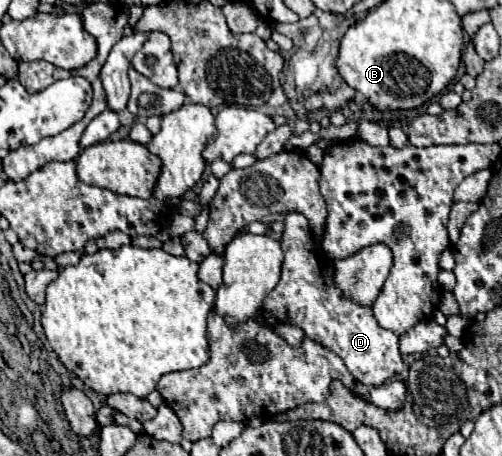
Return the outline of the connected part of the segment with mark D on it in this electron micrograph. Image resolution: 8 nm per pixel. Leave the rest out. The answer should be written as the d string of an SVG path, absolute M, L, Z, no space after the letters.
M290 212L286 218L282 250L282 278L278 286L264 298L264 308L270 310L280 322L290 320L292 324L310 332L314 340L320 340L326 348L334 350L358 382L366 386L378 386L372 388L366 398L370 404L384 410L400 410L404 406L406 386L400 380L384 384L404 370L398 338L394 336L394 332L378 326L370 308L362 308L352 300L340 296L334 284L332 260L322 252L320 244L310 234L308 220L298 212Z

